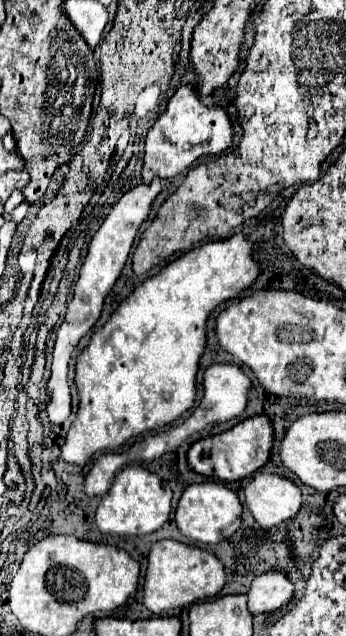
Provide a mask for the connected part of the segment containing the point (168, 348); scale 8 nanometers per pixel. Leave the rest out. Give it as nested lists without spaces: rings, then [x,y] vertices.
[[[239,233],[223,241],[203,243],[183,253],[175,261],[167,263],[157,275],[147,277],[139,287],[135,287],[127,299],[119,303],[109,321],[91,335],[89,345],[77,355],[75,385],[79,409],[61,449],[63,459],[73,465],[85,465],[95,453],[115,451],[129,439],[163,427],[193,407],[195,375],[199,357],[205,349],[207,317],[217,305],[237,297],[243,289],[247,289],[257,275],[259,265],[251,257],[251,243],[243,233]]]

